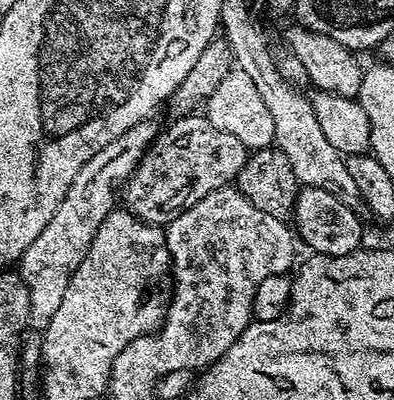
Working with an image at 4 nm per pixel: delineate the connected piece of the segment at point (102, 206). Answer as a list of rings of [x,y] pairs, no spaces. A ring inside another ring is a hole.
[[[148,119],[129,127],[125,135],[113,139],[73,179],[65,199],[61,199],[61,207],[49,219],[45,231],[29,243],[29,247],[17,262],[17,272],[27,284],[29,303],[31,304],[30,328],[43,331],[48,322],[57,315],[57,307],[61,307],[61,299],[65,299],[65,291],[69,287],[72,275],[77,271],[81,259],[85,259],[91,250],[93,239],[101,227],[103,220],[116,208],[117,194],[126,185],[139,166],[139,160],[147,154],[155,142],[157,128],[154,120]]]

